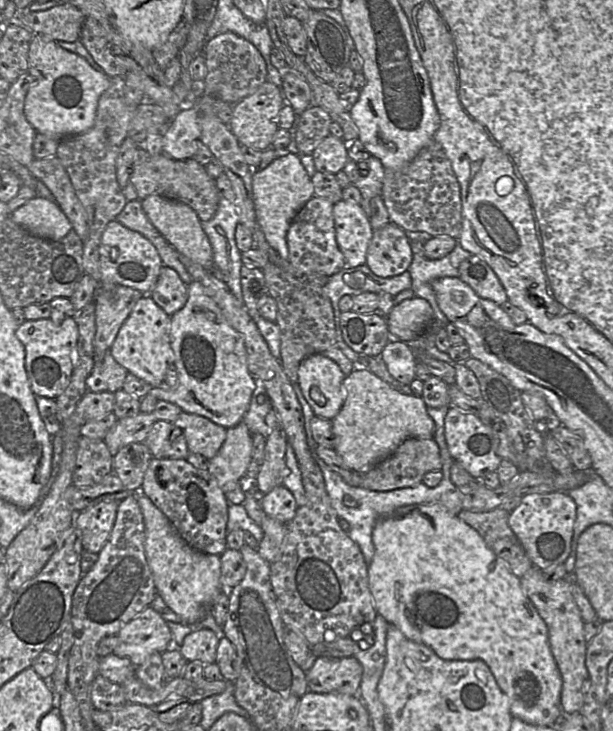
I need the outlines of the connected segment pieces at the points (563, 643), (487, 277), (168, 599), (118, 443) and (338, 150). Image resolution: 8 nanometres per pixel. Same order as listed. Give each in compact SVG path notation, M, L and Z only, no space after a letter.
M532 566L521 578L520 583L525 595L533 603L548 629L551 652L562 676L562 712L573 714L584 705L585 689L588 679L586 653L588 643L584 635L581 612L571 593L570 585L562 578L555 581L545 579L543 572Z
M472 254L458 267L458 277L484 299L501 305L508 300L506 290L492 268L479 256Z
M142 490L132 494L143 514L145 553L158 595L186 624L199 623L225 589L221 584L221 555L205 554L193 548Z
M139 412L133 417L118 419L103 439L114 456L122 447L143 442L153 424L157 421L151 413Z
M331 134L324 138L312 153L316 170L334 175L343 170L349 160L347 147L348 143Z

